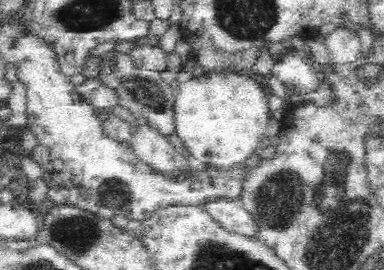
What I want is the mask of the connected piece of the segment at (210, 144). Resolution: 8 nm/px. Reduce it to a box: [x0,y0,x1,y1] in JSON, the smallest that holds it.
[174,70,273,168]

